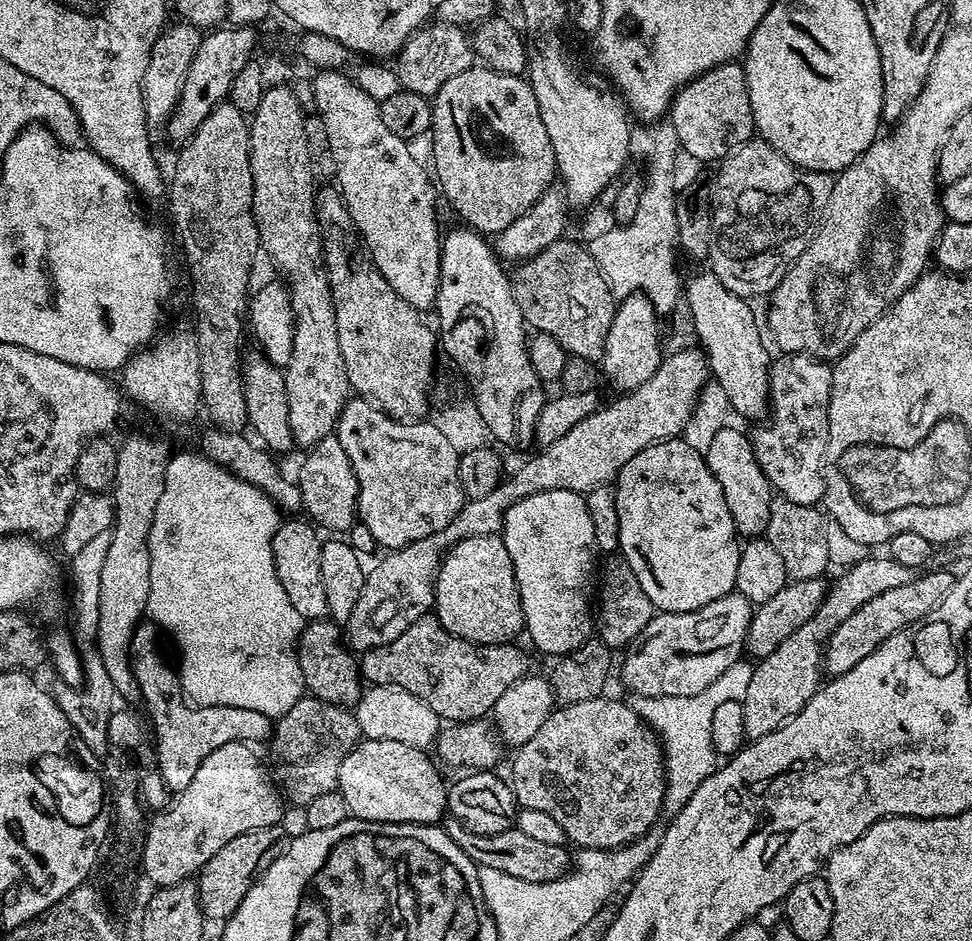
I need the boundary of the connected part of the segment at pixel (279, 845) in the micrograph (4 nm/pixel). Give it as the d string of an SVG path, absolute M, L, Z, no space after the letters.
M280 827L250 830L249 833L238 834L214 854L198 873L198 891L200 894L200 910L209 921L223 922L229 920L238 910L242 898L246 898L246 890L265 872L286 847L286 837Z

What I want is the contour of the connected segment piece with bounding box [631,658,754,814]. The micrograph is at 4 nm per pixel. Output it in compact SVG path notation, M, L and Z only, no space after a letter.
M741 658L725 670L702 694L689 696L636 696L631 706L641 720L656 733L664 754L664 807L663 811L675 814L690 802L690 794L706 782L718 767L718 757L714 742L710 738L710 725L714 719L714 710L722 702L744 701L746 690L750 687L750 678L754 678L754 664L751 659Z

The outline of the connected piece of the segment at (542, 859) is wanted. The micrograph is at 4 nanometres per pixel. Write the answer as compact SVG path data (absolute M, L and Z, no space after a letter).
M451 818L443 821L442 827L462 850L480 868L486 866L510 874L510 878L522 878L522 882L550 882L562 878L570 871L567 847L564 844L553 846L547 842L537 842L515 826L502 830L498 834L474 834L466 830L457 820Z

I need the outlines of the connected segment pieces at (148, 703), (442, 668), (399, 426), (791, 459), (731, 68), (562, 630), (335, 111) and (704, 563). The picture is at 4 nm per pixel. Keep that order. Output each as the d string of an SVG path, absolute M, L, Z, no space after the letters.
M142 622L137 626L130 653L132 673L140 687L142 705L152 719L151 731L156 731L155 771L166 782L169 793L179 794L193 781L198 766L208 754L213 754L226 743L256 746L259 740L267 741L271 737L274 720L266 714L258 714L258 710L242 710L238 706L193 706L185 697L177 669L168 665L160 649L159 634L155 623Z
M435 615L418 618L394 642L363 653L358 663L369 685L393 684L410 690L444 722L463 722L487 717L498 698L529 671L528 660L515 643L475 644L450 634Z
M352 398L340 411L334 435L338 442L342 442L342 450L346 450L346 458L350 458L350 466L354 466L354 474L358 478L356 510L359 523L364 524L370 534L374 534L381 549L401 548L418 538L426 538L442 530L466 503L458 478L460 453L446 442L445 435L435 422L424 418L396 420L387 416L381 408L373 406L369 400Z
M801 352L777 357L771 361L768 370L770 419L757 427L761 428L751 437L752 449L760 469L779 495L802 506L816 506L824 499L824 459L833 365L815 360L813 356L803 356Z
M743 63L719 64L685 84L672 97L671 116L675 143L681 144L685 154L696 160L719 162L753 139L756 123L750 110Z
M546 490L540 493L538 499L533 498L527 501L526 508L536 512L540 508L540 516L516 516L509 514L504 517L503 537L506 542L506 550L510 550L510 562L514 562L514 574L518 582L520 591L520 601L524 611L524 627L526 636L532 639L532 644L540 652L549 652L552 658L563 658L570 652L575 652L585 640L589 639L594 632L594 572L592 576L592 563L598 557L596 539L594 538L594 526L590 522L590 510L588 509L587 499L581 493L571 492L570 490Z
M320 70L315 75L312 98L321 112L336 167L335 183L344 197L352 228L360 231L365 246L372 251L371 263L390 282L394 294L411 308L431 309L440 281L442 243L442 231L436 225L437 185L429 169L424 169L408 149L409 141L390 134L382 123L379 103L361 90L351 75L344 76L348 74L340 70Z
M684 438L659 440L657 444L646 446L646 450L634 454L634 458L630 458L630 462L626 462L626 466L622 466L622 470L617 474L614 481L614 487L616 489L616 505L618 506L618 526L620 527L620 546L618 552L619 555L624 557L626 562L630 562L630 570L634 570L634 575L638 577L638 586L642 586L646 598L650 598L653 609L660 612L689 612L690 610L698 610L702 606L706 606L710 602L728 595L729 592L735 589L736 575L738 574L738 558L740 557L742 544L738 539L734 522L730 518L730 510L726 506L726 498L724 497L722 486L718 486L718 478L714 478L714 474L709 470L708 463L704 460L699 447L697 449L691 448L684 441Z

